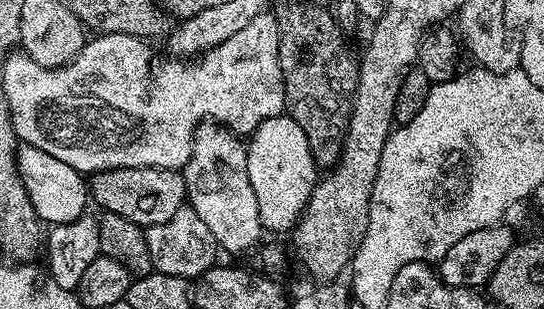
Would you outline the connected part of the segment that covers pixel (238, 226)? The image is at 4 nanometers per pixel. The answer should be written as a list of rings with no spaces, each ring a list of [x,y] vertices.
[[[204,122],[193,134],[192,154],[182,171],[190,209],[210,229],[218,247],[231,254],[247,252],[254,245],[255,248],[263,235],[255,190],[247,176],[247,154],[244,141],[234,132]]]

